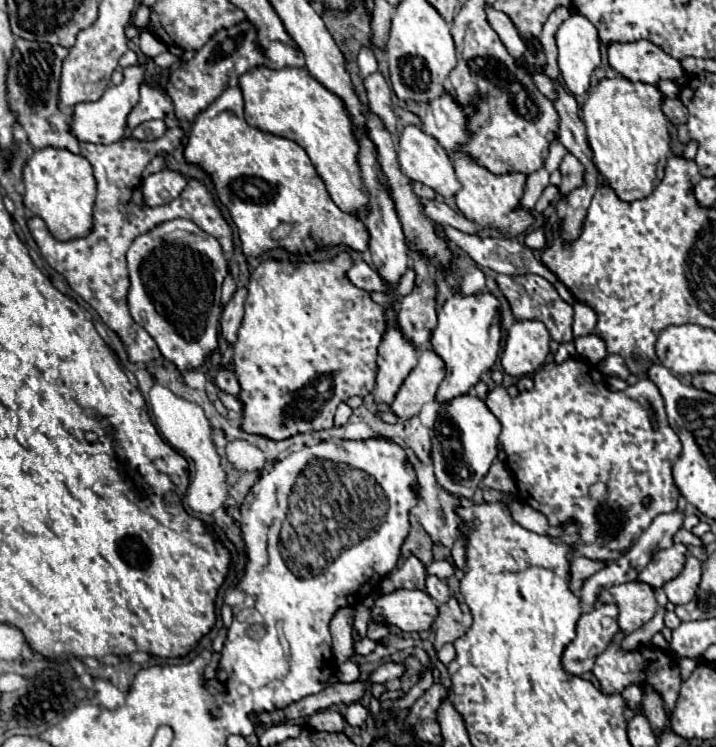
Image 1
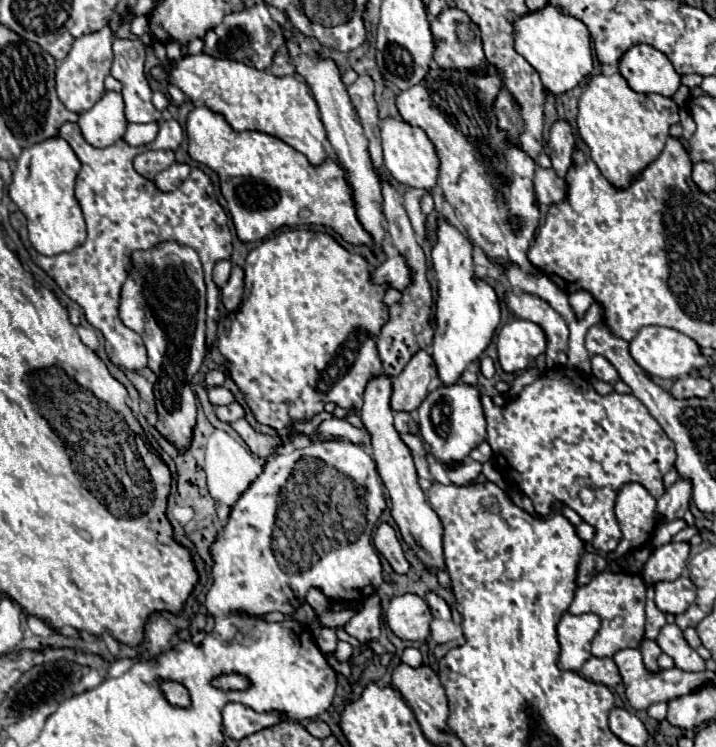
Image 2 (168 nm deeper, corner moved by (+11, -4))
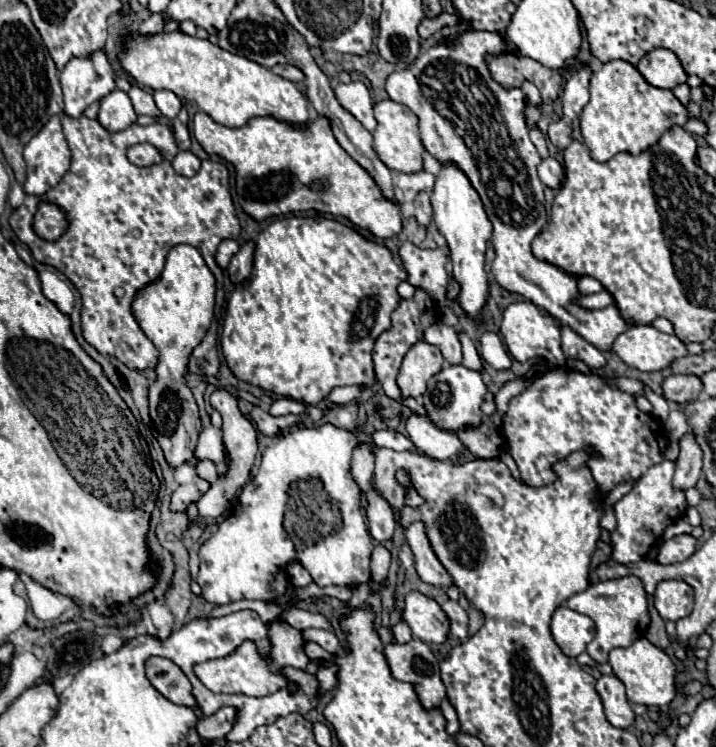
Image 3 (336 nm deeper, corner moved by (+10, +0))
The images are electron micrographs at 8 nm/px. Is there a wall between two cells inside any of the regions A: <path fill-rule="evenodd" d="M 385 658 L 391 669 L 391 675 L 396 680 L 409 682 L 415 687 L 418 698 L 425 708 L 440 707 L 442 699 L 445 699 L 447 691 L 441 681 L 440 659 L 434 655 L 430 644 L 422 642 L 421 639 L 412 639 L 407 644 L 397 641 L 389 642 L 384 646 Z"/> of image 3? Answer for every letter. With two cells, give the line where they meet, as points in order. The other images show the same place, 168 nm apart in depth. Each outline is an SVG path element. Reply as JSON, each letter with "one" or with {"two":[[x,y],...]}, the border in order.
{"A":"one"}

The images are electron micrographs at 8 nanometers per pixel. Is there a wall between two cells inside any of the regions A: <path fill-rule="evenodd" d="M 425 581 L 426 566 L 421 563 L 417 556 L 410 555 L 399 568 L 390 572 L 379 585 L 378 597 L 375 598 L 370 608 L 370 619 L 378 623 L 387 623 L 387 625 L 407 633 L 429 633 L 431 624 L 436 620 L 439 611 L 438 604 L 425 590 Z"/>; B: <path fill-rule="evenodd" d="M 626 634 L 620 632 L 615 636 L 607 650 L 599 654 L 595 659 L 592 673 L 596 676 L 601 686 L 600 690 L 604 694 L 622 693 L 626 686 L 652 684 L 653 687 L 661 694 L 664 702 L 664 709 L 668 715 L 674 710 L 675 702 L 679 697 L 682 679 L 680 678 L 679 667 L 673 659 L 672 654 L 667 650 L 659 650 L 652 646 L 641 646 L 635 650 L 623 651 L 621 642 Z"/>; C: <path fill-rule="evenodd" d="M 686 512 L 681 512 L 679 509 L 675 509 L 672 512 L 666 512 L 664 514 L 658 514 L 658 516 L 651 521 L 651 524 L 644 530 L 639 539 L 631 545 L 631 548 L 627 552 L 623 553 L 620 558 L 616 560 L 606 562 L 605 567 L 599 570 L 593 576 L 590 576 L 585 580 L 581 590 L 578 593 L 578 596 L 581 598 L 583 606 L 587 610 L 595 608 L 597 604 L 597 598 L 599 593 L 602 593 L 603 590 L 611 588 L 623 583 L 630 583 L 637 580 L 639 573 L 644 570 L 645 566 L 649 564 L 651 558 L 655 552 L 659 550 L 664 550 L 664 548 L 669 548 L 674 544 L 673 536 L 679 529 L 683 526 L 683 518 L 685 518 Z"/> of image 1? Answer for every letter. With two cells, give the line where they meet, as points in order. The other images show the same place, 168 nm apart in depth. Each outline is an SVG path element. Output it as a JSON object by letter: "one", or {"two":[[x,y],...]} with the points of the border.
{"A":{"two":[[424,590],[401,588],[378,595]]},"B":"one","C":"one"}

